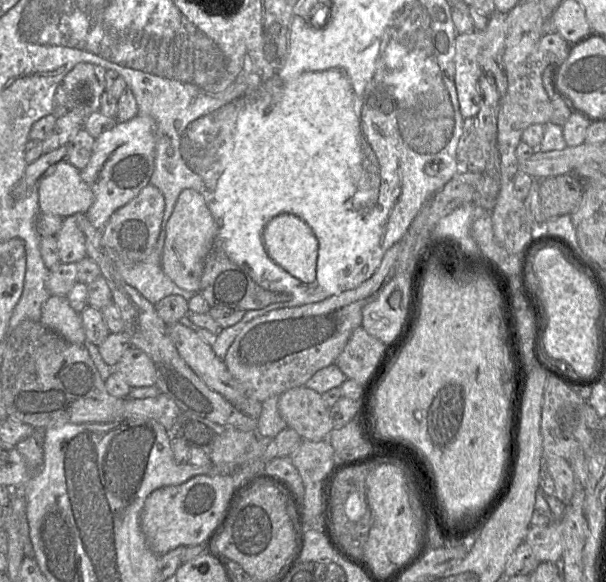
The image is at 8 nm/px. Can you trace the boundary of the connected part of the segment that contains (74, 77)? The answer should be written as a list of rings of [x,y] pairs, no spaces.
[[[79,63],[66,74],[62,86],[67,95],[68,111],[78,114],[83,119],[99,111],[101,95],[105,91],[105,72],[106,70],[99,65]]]

